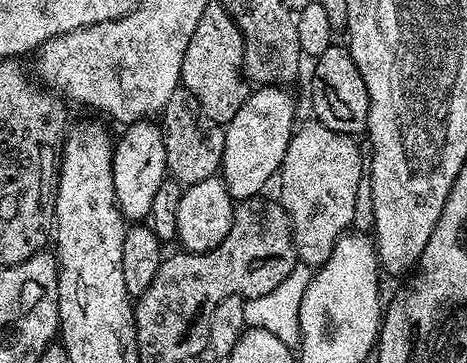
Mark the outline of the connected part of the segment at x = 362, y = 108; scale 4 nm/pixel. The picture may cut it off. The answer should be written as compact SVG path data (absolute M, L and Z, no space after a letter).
M335 42L329 50L325 50L325 54L314 57L313 64L315 69L311 72L311 108L313 111L314 119L320 120L325 126L329 126L329 130L337 130L341 134L350 136L352 138L358 137L358 132L362 133L367 127L367 115L369 114L369 90L365 90L365 78L361 78L361 70L357 70L357 66L353 62L350 52L347 51L346 47L342 43Z

